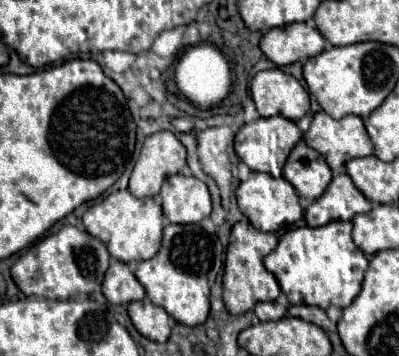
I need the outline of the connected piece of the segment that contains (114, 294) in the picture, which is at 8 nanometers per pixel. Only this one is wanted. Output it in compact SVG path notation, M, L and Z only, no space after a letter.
M122 261L110 263L110 269L106 271L106 277L102 283L102 293L114 305L126 305L132 301L142 301L146 297L144 287L134 277L130 267Z

